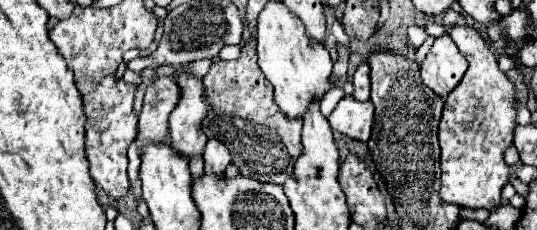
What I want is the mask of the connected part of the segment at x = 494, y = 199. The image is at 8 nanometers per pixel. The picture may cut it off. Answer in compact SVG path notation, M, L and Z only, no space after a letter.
M453 25L449 37L455 41L463 57L469 61L469 69L461 83L449 93L439 123L439 147L441 147L441 189L439 197L445 203L453 203L469 209L495 209L501 203L501 189L509 183L511 167L503 159L503 151L513 143L515 107L513 107L513 83L497 67L497 59L491 53L487 41L477 29L469 25Z

